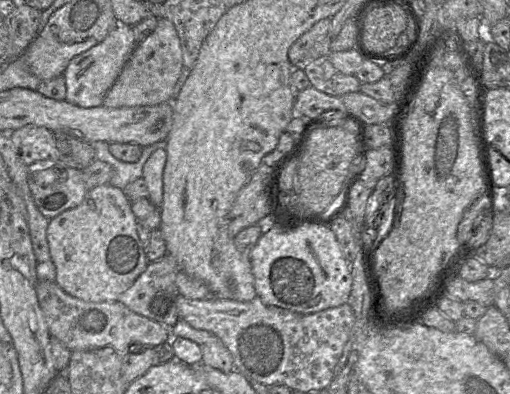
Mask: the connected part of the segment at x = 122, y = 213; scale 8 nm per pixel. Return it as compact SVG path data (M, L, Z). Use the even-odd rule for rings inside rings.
M104 184L88 190L83 202L77 207L66 210L49 220L47 240L51 259L56 267L55 282L67 294L86 302L118 301L119 296L130 288L138 276L146 269L149 262L147 260L144 245L142 244L137 232L137 219L131 210L131 202L132 201L125 194L124 190L111 186L110 184Z

